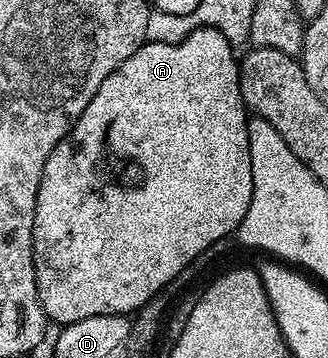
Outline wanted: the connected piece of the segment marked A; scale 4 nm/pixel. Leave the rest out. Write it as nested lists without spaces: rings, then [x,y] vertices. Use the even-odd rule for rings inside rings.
[[[198,28],[175,44],[145,42],[127,61],[120,63],[108,78],[104,78],[104,82],[100,82],[100,90],[92,94],[92,102],[84,106],[68,135],[58,143],[56,150],[52,150],[52,154],[48,154],[48,162],[44,162],[44,174],[40,178],[40,190],[36,194],[32,230],[36,290],[47,321],[65,326],[80,322],[80,318],[96,318],[100,314],[125,316],[137,313],[152,297],[169,286],[198,255],[203,254],[212,242],[237,233],[244,214],[248,214],[254,183],[250,157],[252,137],[246,125],[248,109],[240,94],[240,60],[237,55],[234,57],[234,53],[235,46],[220,30],[214,28]]]

